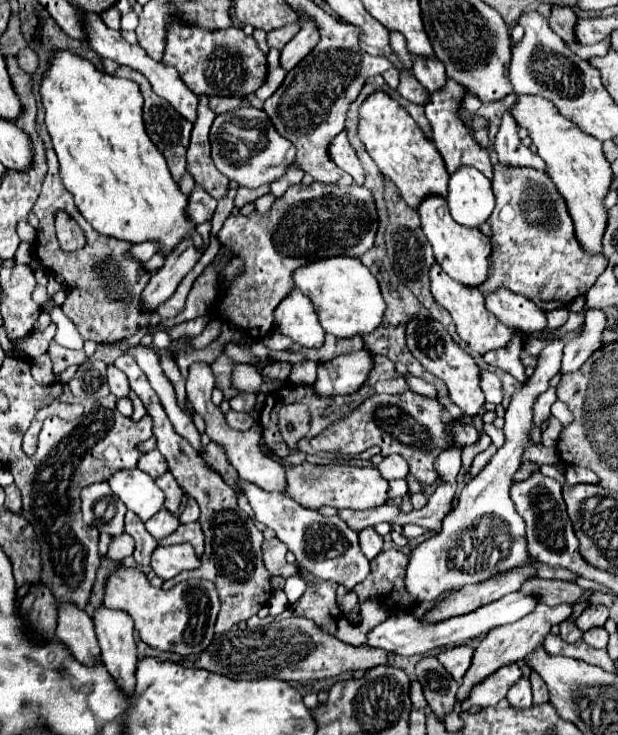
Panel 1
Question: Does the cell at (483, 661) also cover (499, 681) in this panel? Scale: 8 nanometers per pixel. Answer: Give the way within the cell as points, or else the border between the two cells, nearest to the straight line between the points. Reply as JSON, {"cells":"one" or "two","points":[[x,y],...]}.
{"cells":"two","points":[[463,703],[470,697],[470,692],[476,684],[481,684],[488,676],[497,672],[500,668],[508,664],[517,663]]}

